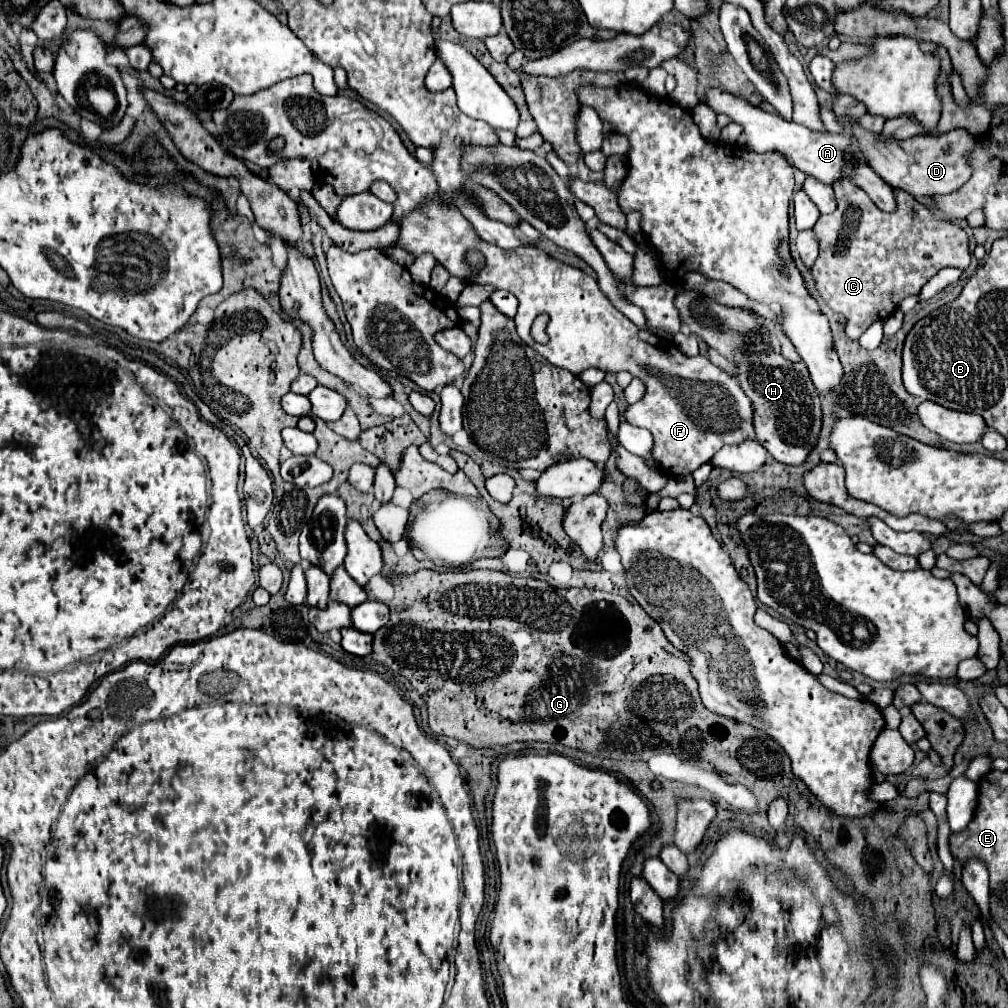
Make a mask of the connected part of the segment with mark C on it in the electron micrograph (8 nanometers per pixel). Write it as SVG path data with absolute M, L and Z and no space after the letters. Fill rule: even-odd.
M849 179L835 183L833 189L839 207L831 215L821 215L813 227L821 249L811 271L827 305L847 317L845 331L851 339L859 339L873 321L889 317L903 297L919 293L941 269L969 267L967 233L951 221L937 219L905 191L897 189L897 211L883 215L869 195Z

